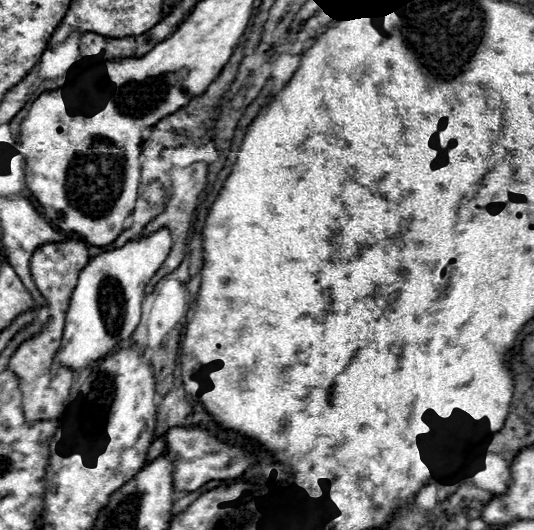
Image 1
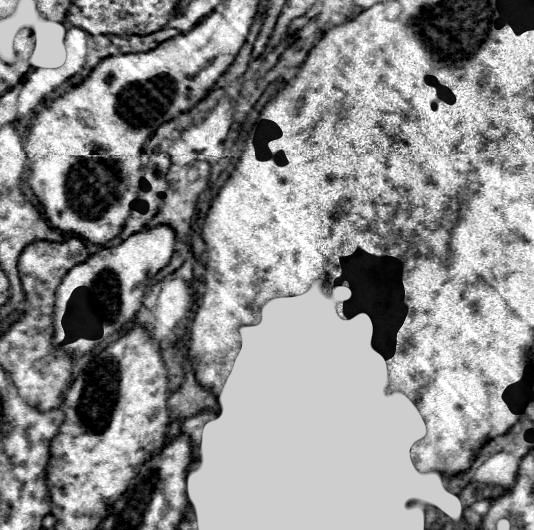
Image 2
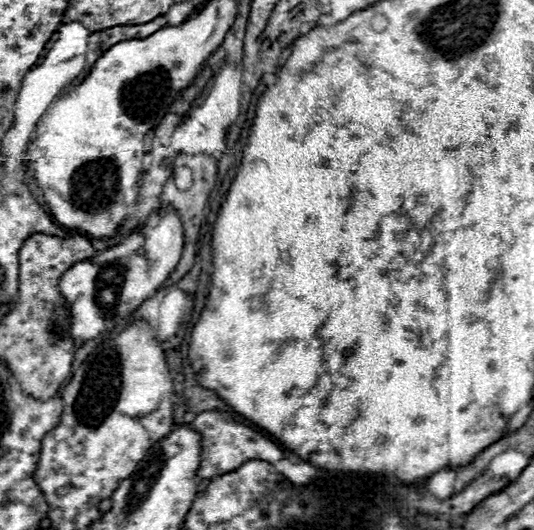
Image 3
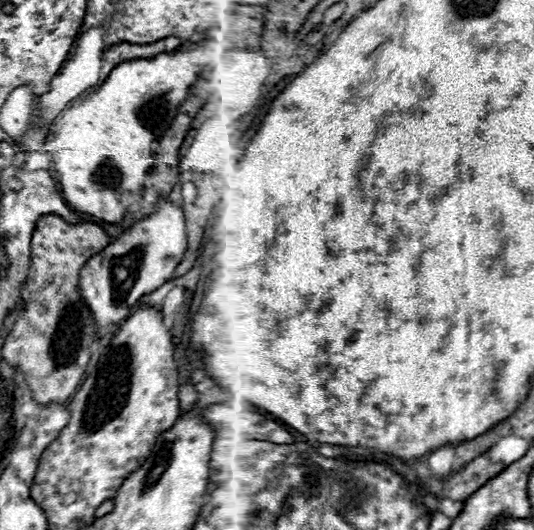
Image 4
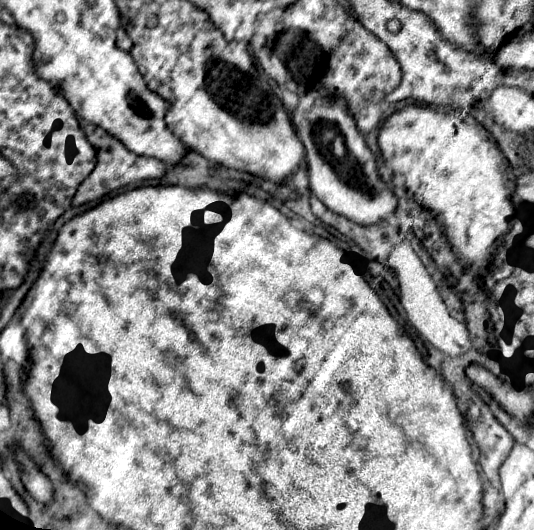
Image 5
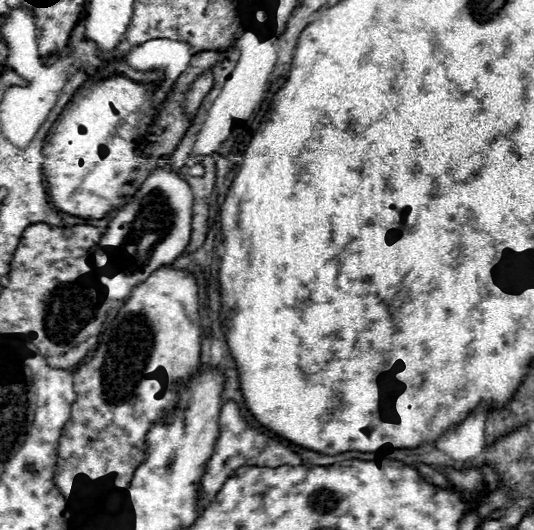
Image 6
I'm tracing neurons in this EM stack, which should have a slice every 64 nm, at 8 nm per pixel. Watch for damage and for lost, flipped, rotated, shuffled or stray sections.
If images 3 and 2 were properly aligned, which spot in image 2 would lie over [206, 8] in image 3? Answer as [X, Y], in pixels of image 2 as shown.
[213, 23]

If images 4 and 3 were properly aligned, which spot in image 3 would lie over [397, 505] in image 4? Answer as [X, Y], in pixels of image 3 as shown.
[397, 522]

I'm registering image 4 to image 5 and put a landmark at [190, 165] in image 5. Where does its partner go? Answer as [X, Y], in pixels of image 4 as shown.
[201, 385]

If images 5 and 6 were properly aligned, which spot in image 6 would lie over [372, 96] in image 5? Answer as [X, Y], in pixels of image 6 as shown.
[63, 241]

